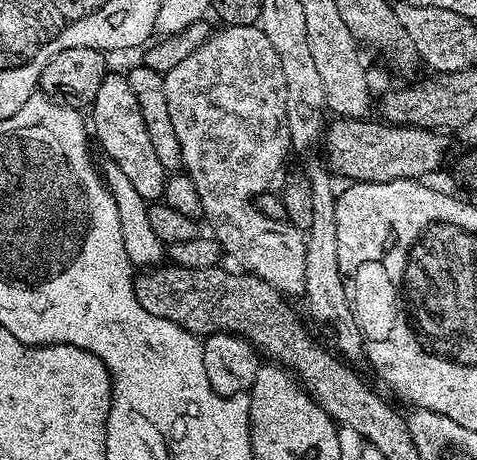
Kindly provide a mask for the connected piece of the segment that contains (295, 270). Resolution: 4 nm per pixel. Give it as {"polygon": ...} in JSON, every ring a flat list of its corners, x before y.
{"polygon":[[258,25,253,26,223,26,216,29,210,38,193,52,193,56,188,56,177,64,168,74,163,75,165,84,165,100,169,100,169,120,173,120,173,132,177,132,177,140,181,144,181,156,183,157,182,169,191,177,193,184,197,184,197,193,201,195,201,204,206,221,211,221,210,233,216,242,219,243,222,253,227,254,235,262,240,262,242,269,249,274,255,274,261,280,268,281,273,288,280,291,284,296,298,294,303,296,305,290,305,254,306,237,304,231,299,230,290,222,281,220,269,220,260,210,256,210,254,200,259,194,268,189,267,186,275,178,275,173,283,166,283,161,287,158,287,152,292,149,289,134,289,128,286,126,286,78,281,68,281,62,278,60,277,53,273,50,273,45,269,44,269,39,265,32,260,30]]}

